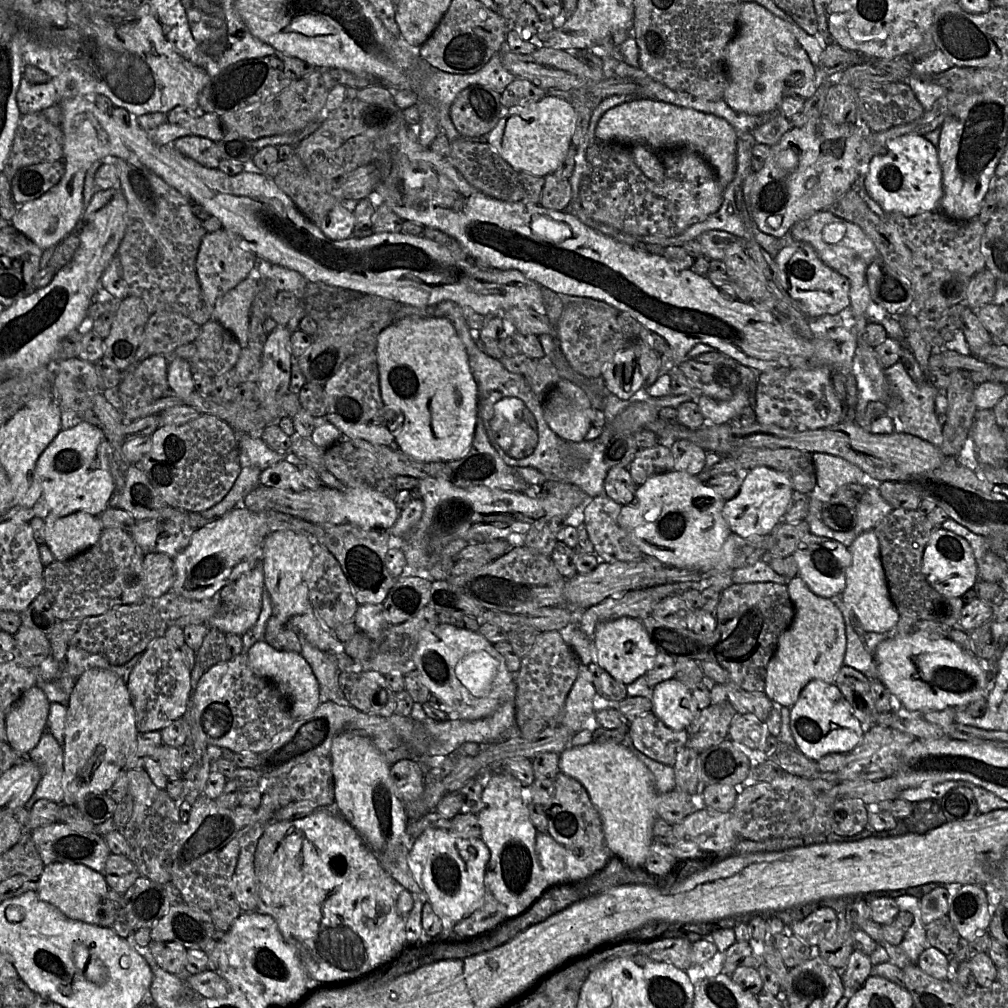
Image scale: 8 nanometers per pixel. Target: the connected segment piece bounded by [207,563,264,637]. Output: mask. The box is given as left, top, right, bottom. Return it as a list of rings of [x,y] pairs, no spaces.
[[[259,563],[218,592],[219,612],[207,622],[207,626],[242,637],[260,615],[263,592],[263,570]]]

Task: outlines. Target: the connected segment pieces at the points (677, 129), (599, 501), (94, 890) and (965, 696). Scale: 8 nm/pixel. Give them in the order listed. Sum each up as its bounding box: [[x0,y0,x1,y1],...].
[[595,98,739,189],[584,492,649,562],[36,862,108,925],[875,631,995,710]]

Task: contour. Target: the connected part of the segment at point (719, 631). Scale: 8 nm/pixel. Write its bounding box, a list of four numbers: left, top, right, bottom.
[641,582,794,692]

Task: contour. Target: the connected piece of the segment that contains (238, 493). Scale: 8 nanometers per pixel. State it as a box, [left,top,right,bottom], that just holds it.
[200,466,261,520]

